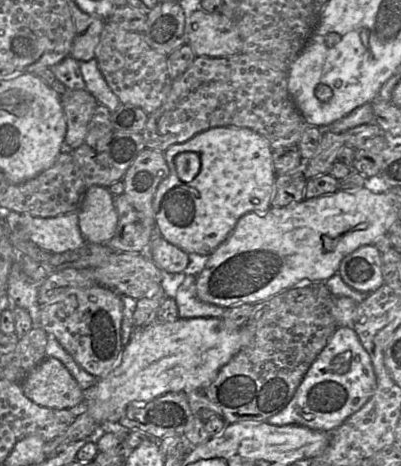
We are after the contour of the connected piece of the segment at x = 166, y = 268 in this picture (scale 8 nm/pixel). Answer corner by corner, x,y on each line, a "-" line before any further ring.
157,233
151,239
149,248
151,250
153,262
163,272
184,272
190,262
188,253
169,243

